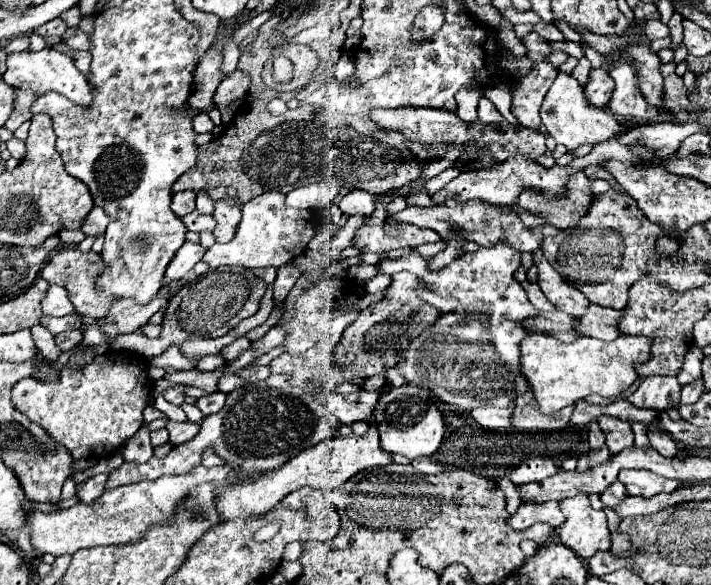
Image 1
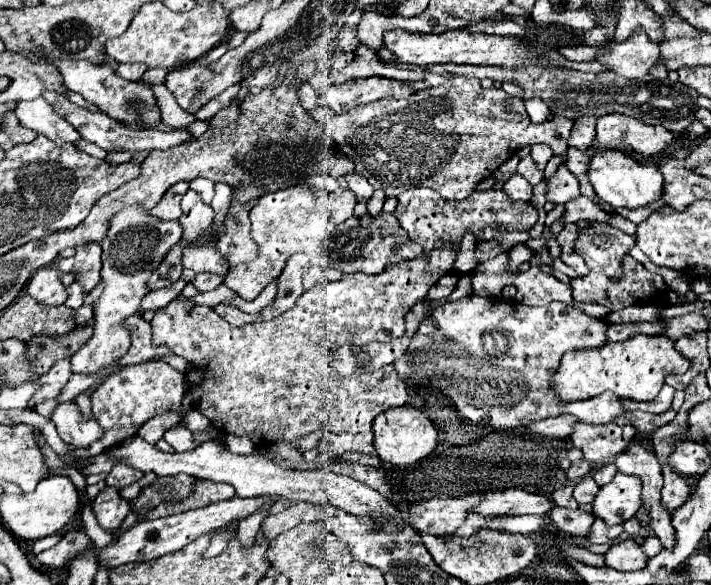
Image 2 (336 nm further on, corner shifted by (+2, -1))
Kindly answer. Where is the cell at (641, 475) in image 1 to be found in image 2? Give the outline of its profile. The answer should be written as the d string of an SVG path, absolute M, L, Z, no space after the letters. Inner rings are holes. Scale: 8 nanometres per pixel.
M618 472L612 482L600 488L600 494L592 502L592 506L594 516L602 518L608 526L630 520L642 506L640 478Z

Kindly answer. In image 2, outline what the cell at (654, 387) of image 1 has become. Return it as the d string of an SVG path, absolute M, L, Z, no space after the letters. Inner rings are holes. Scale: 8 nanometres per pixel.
M664 384L660 394L652 402L636 402L636 400L624 400L624 398L620 402L626 410L644 410L644 412L652 412L652 414L662 414L670 408L672 396L674 396L674 388Z

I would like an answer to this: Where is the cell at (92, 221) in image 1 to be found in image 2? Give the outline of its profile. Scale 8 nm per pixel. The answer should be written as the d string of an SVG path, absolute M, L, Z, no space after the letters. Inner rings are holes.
M82 244L76 246L76 264L74 264L74 274L76 280L84 286L86 292L90 292L98 282L100 282L100 244Z

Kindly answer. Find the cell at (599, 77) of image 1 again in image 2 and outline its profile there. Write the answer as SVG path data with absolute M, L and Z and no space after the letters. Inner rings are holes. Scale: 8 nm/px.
M580 116L572 126L572 134L570 134L568 144L576 146L580 150L586 150L588 146L592 146L594 128L596 128L596 116Z

